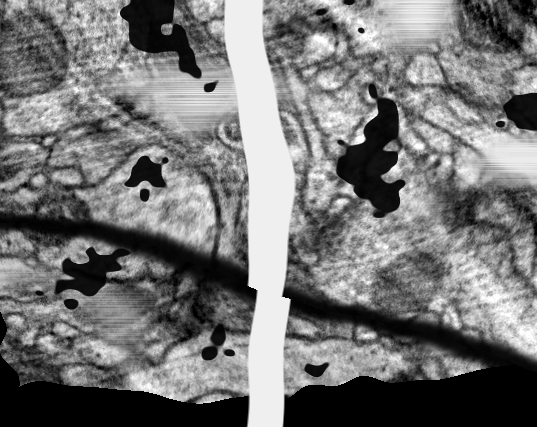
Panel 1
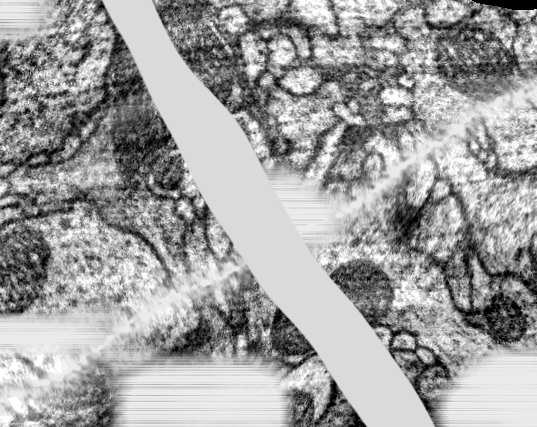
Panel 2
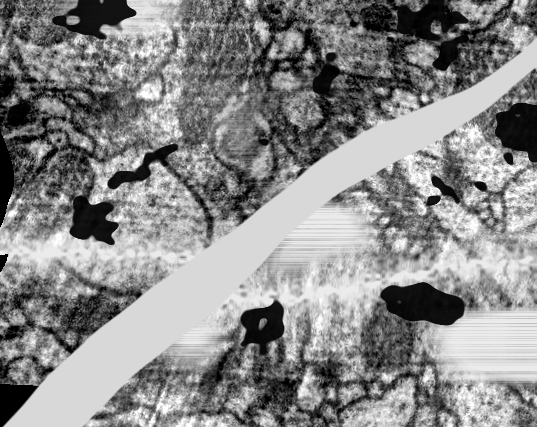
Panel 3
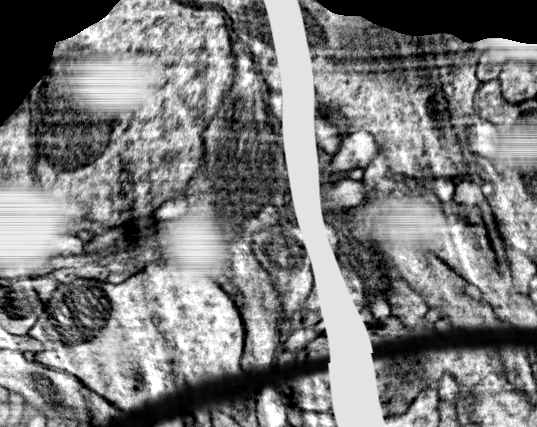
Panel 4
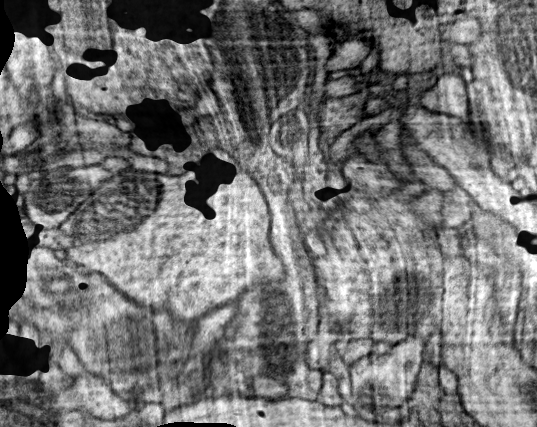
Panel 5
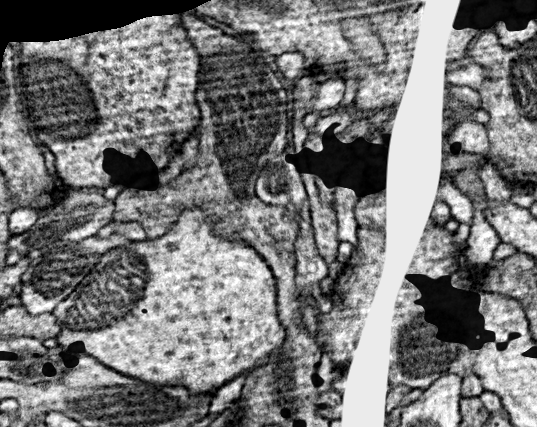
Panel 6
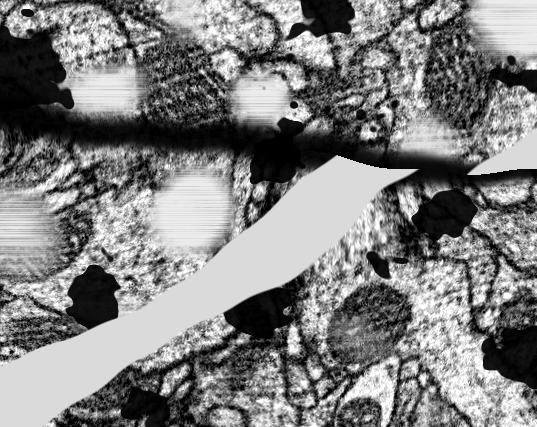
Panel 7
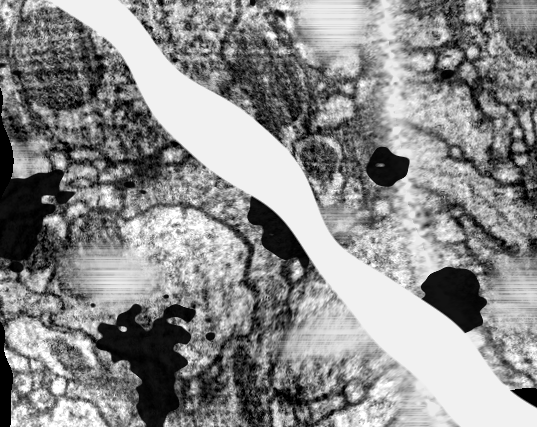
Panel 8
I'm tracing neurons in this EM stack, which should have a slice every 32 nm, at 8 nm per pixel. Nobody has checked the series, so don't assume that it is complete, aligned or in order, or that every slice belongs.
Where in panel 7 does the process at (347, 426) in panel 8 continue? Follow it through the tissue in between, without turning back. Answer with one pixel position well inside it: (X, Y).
(365, 411)

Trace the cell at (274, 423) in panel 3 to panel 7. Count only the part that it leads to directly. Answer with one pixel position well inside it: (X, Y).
(226, 419)

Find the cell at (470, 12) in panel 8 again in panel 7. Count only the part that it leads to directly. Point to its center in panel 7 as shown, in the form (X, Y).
(372, 58)

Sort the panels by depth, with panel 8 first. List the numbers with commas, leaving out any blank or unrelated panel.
8, 4, 3, 5, 1, 6, 2, 7

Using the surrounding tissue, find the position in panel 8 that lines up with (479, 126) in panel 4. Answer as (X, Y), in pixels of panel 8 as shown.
(466, 0)

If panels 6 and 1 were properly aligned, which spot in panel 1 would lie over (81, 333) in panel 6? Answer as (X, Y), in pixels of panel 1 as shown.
(55, 247)

